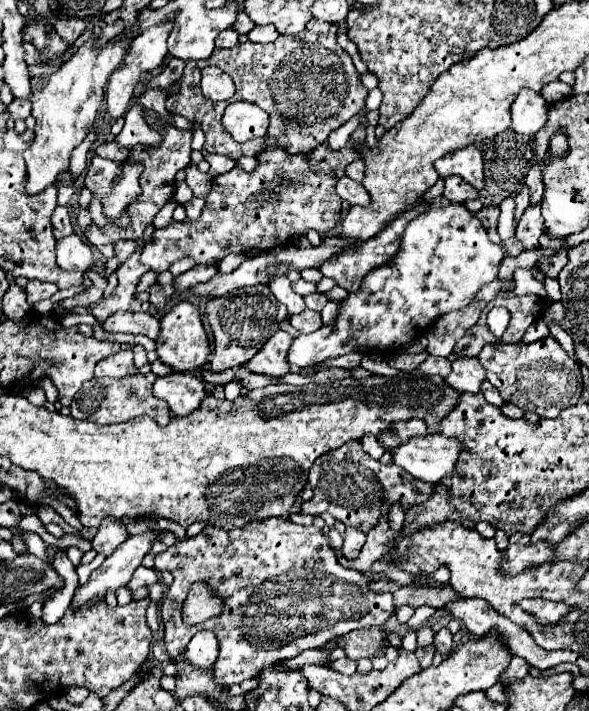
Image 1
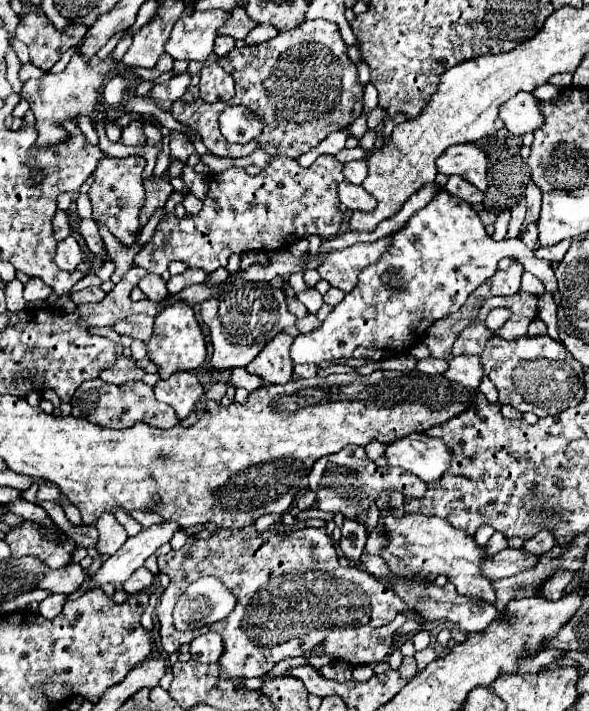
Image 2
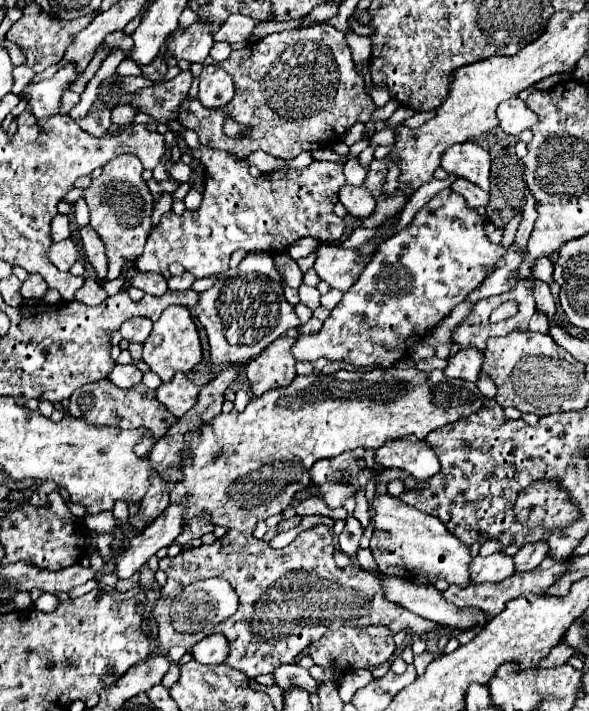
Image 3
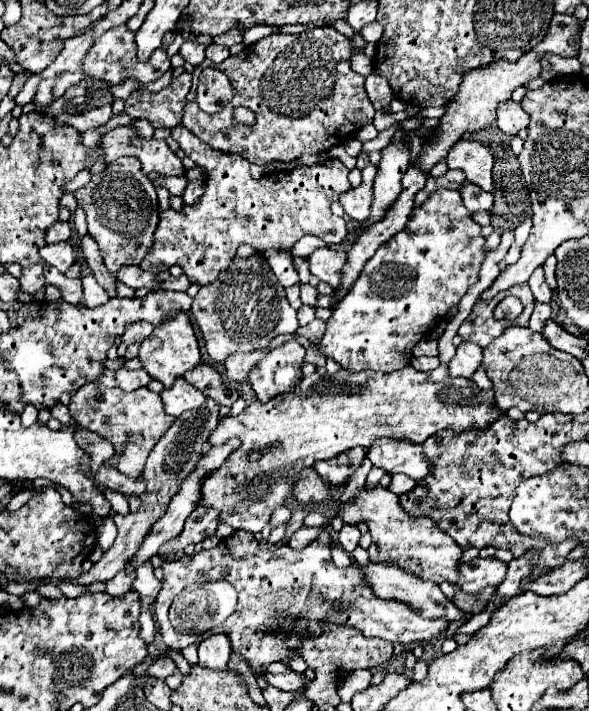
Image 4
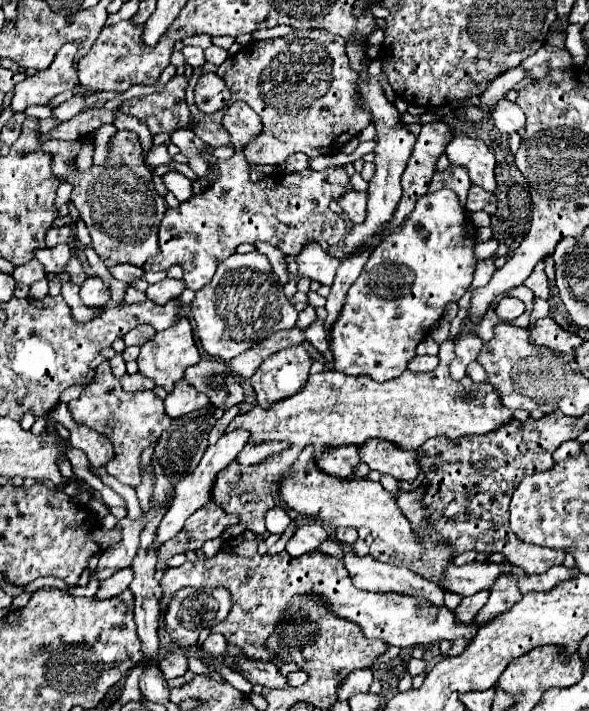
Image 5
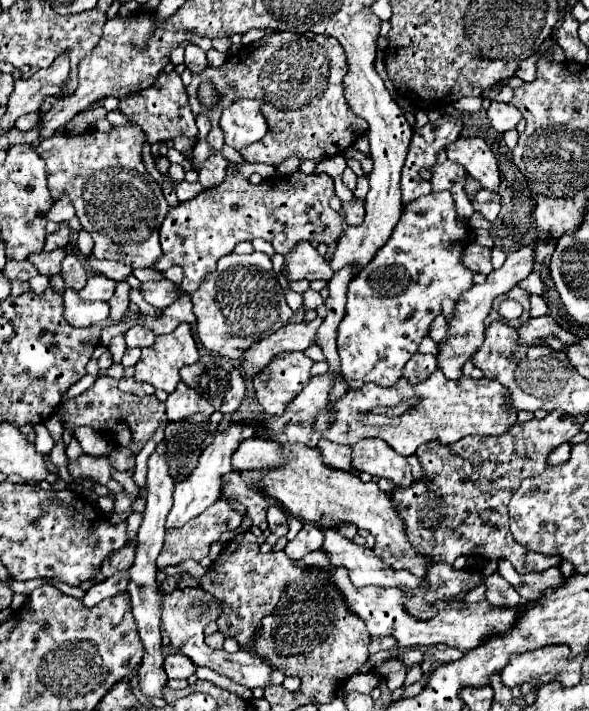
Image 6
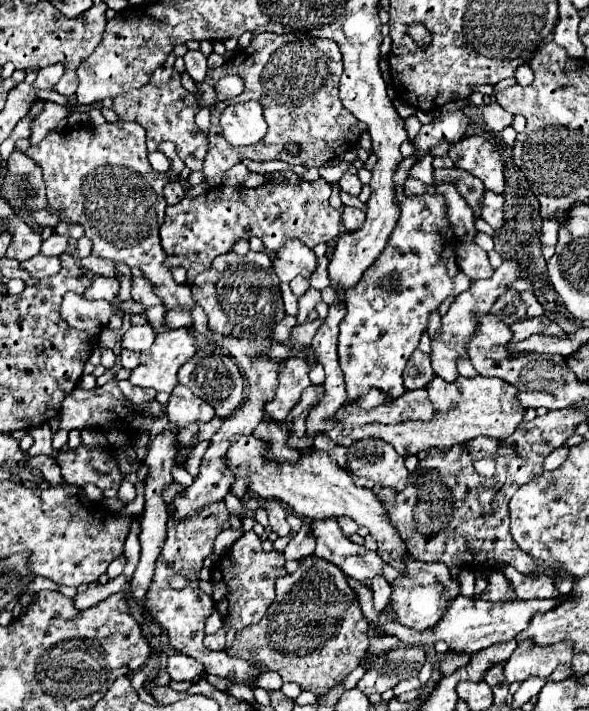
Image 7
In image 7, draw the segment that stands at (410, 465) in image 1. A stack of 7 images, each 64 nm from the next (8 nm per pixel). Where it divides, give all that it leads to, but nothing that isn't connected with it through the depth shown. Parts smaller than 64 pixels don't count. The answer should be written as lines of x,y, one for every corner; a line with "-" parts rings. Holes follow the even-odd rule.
362,438
348,446
346,470
354,478
368,478
374,484
388,486
392,490
404,490
410,472
404,466
404,458
384,440

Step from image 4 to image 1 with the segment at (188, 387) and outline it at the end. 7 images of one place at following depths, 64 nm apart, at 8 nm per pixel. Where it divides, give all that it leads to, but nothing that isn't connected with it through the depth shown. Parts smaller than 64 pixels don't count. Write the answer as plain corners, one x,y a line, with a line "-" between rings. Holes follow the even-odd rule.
174,372
154,382
154,396
166,400
174,416
188,416
206,396
204,382
188,372

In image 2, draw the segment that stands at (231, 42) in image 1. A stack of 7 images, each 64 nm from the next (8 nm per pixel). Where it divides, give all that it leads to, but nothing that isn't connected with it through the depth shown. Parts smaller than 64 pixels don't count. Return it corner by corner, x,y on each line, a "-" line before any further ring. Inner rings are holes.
218,36
214,44
214,54
216,56
226,56
234,48
234,38
230,36

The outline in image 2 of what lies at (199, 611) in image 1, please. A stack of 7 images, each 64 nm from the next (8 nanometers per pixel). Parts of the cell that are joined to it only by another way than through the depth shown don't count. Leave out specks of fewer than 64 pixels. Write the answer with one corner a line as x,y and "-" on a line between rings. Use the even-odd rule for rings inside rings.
218,578
196,580
176,602
176,624
182,630
196,630
226,618
236,606
234,594

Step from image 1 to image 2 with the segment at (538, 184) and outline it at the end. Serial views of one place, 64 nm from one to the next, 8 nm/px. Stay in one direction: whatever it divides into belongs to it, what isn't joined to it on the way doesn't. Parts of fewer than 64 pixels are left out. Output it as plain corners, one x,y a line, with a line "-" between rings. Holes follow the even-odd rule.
530,182
528,188
526,188
526,220
522,224
522,230
520,230
520,236
522,232
526,230
526,224
532,224
536,218
538,218
538,212
540,212
540,190

